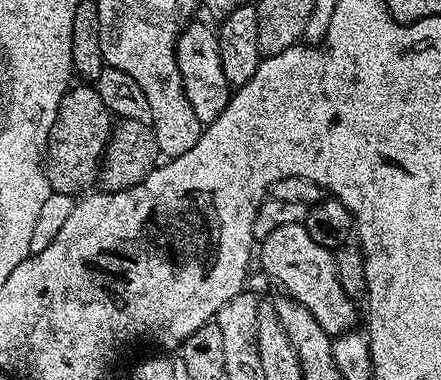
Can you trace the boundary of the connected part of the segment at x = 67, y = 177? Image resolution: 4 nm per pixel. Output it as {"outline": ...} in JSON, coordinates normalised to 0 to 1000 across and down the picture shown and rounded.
{"outline":[[[202,218],[175,221],[159,229],[138,263],[98,426],[113,500],[159,513],[190,511],[222,484],[229,426],[261,326],[234,261],[224,261],[218,229]]]}

